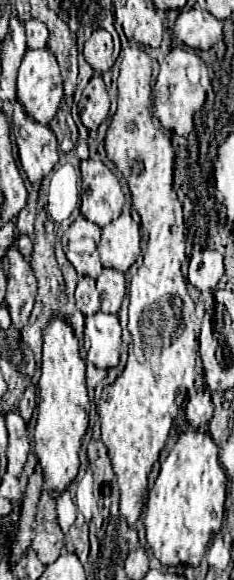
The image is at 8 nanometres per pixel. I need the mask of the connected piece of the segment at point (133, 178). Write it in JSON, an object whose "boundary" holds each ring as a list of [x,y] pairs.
{"boundary":[[[117,22],[115,28],[121,41],[120,74],[118,77],[117,110],[112,116],[110,128],[106,132],[106,152],[116,164],[122,176],[128,180],[132,192],[132,206],[138,210],[141,226],[148,230],[148,248],[144,254],[144,264],[130,278],[128,288],[128,330],[132,334],[132,348],[128,352],[128,362],[122,374],[104,388],[98,414],[102,426],[102,442],[108,448],[112,468],[118,474],[120,484],[120,514],[124,518],[138,518],[144,506],[144,494],[148,490],[146,478],[158,460],[160,450],[166,444],[168,432],[172,428],[172,414],[178,414],[180,406],[197,393],[195,388],[195,363],[198,352],[198,338],[194,332],[194,300],[190,298],[186,280],[182,276],[182,262],[186,255],[186,228],[183,208],[173,188],[174,150],[170,138],[162,134],[160,128],[152,124],[152,60],[138,46],[130,47],[123,28]]]}

